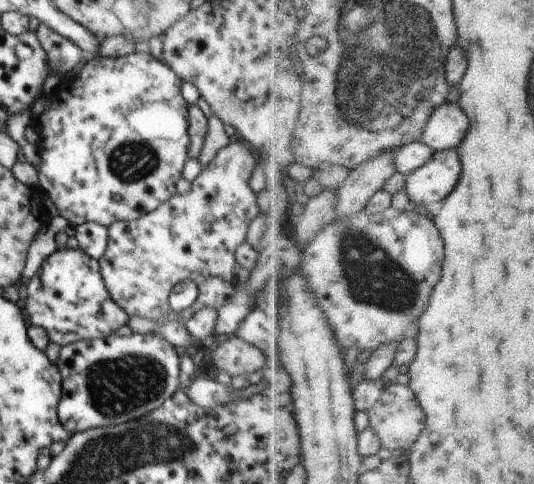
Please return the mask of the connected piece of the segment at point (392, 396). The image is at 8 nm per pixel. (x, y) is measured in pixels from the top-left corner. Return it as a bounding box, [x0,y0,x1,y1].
[368,383,427,453]

